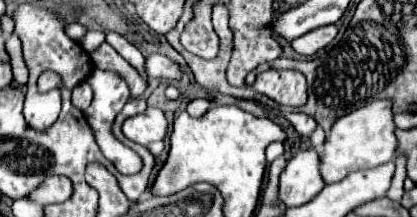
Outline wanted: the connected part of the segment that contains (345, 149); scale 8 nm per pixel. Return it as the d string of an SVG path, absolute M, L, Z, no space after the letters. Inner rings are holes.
M373 100L365 104L363 108L353 110L351 114L345 114L343 118L337 118L331 126L331 132L325 138L323 154L321 154L321 174L325 184L335 184L341 178L345 178L349 172L375 168L379 164L385 164L393 160L397 138L393 134L393 112L389 100Z

